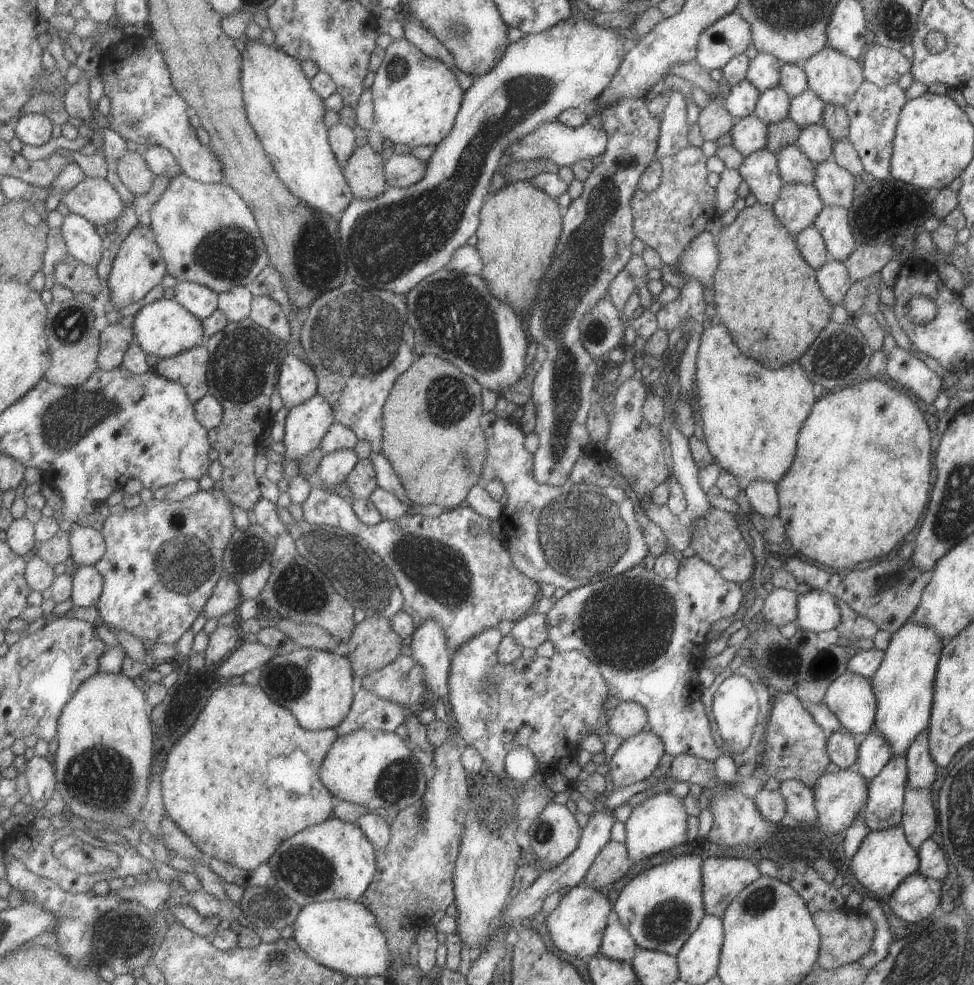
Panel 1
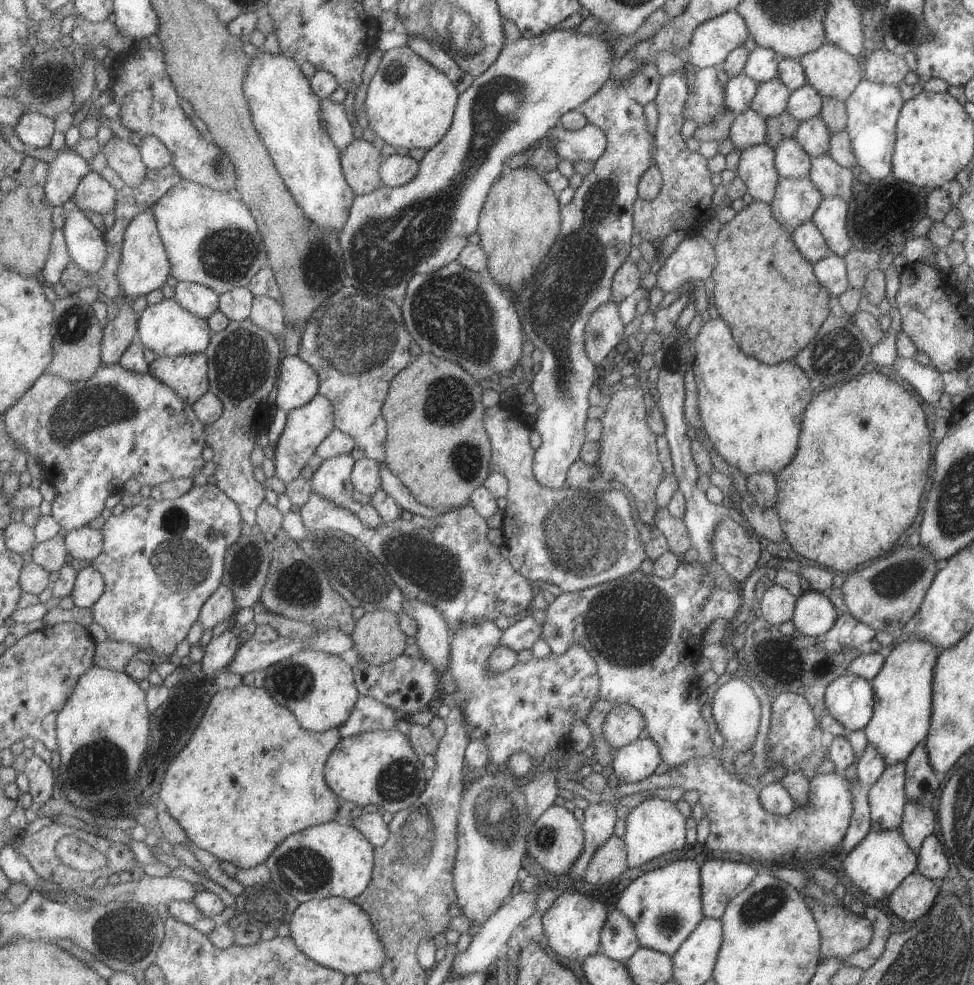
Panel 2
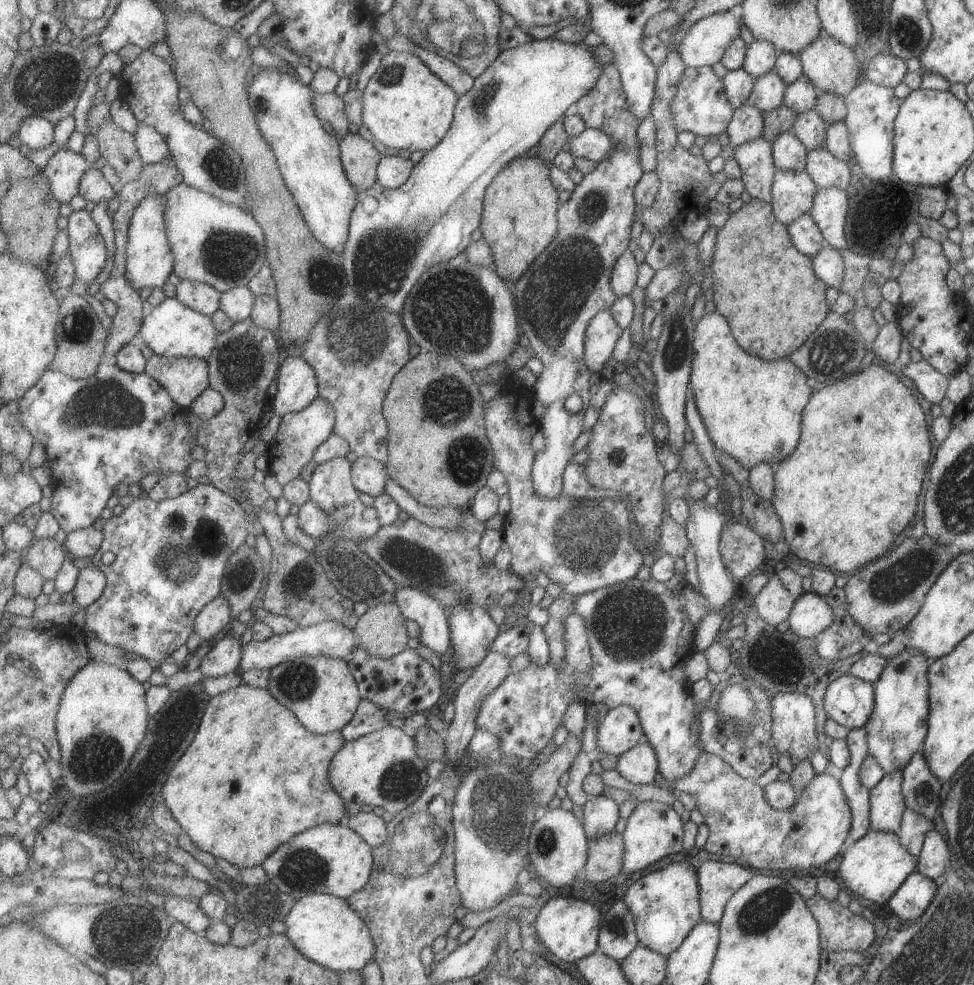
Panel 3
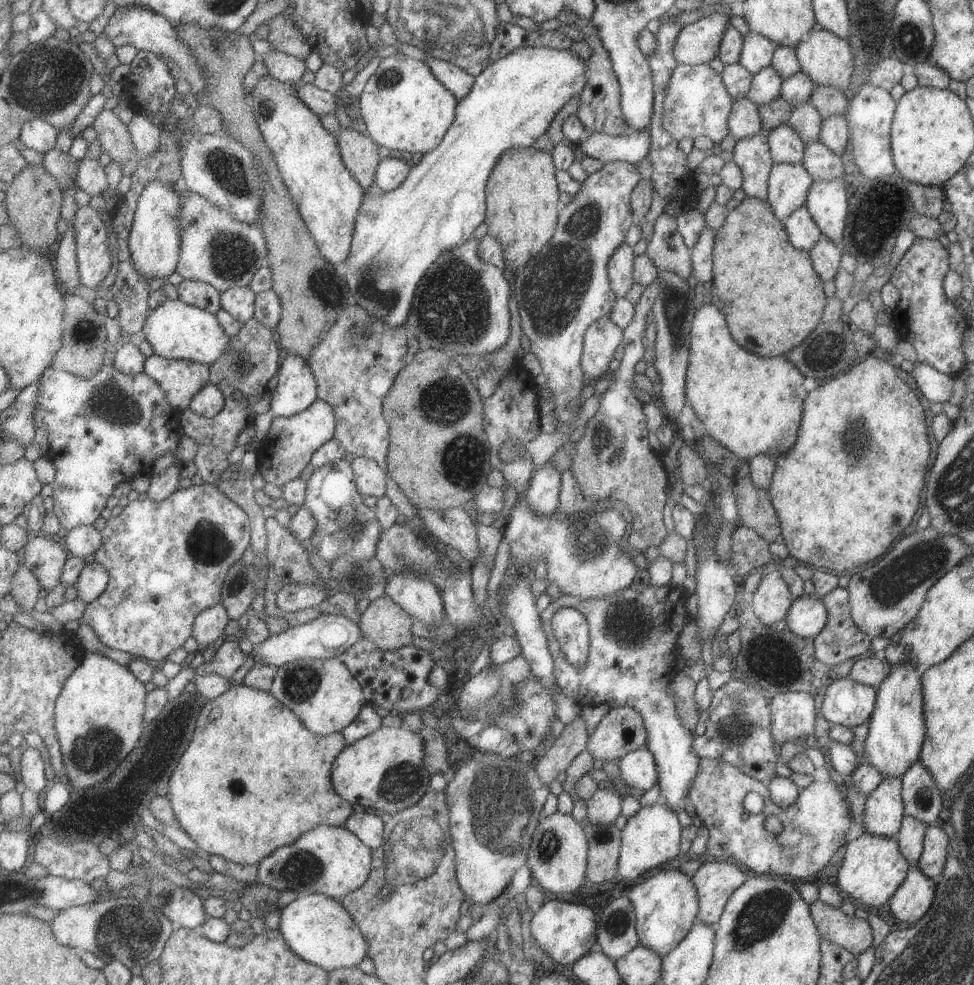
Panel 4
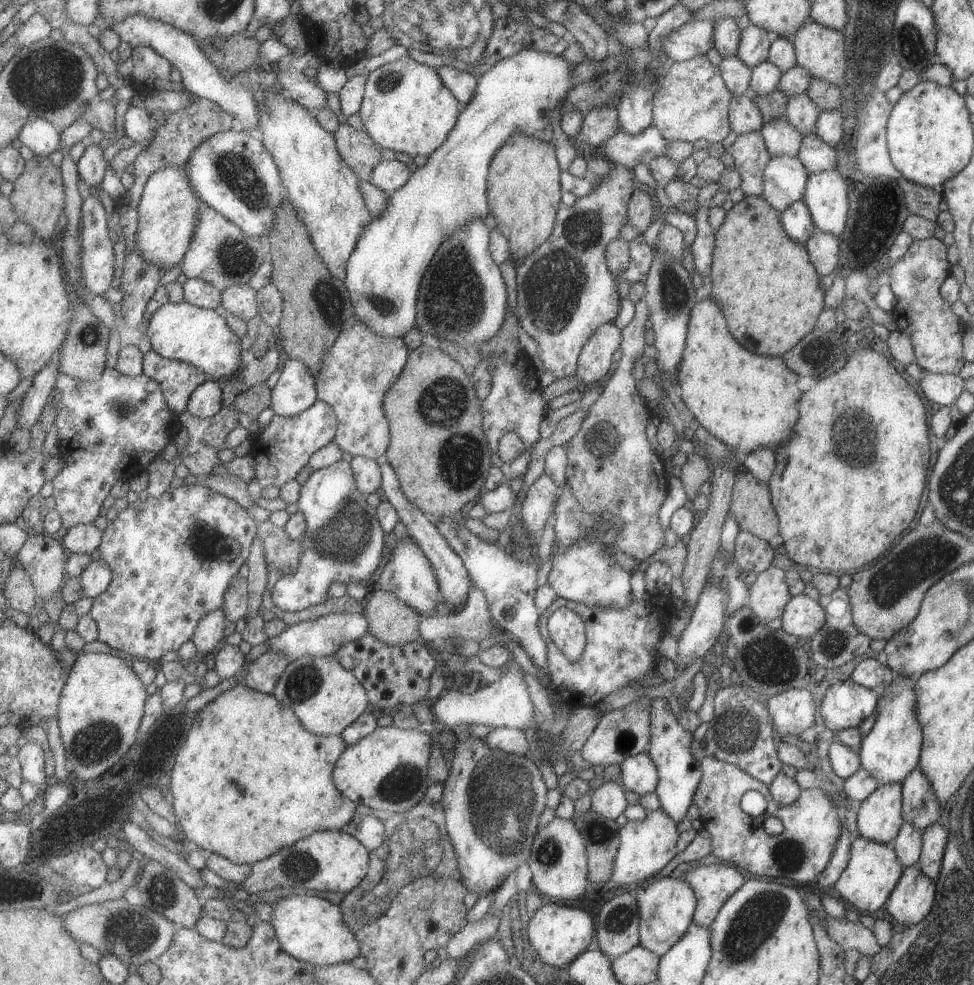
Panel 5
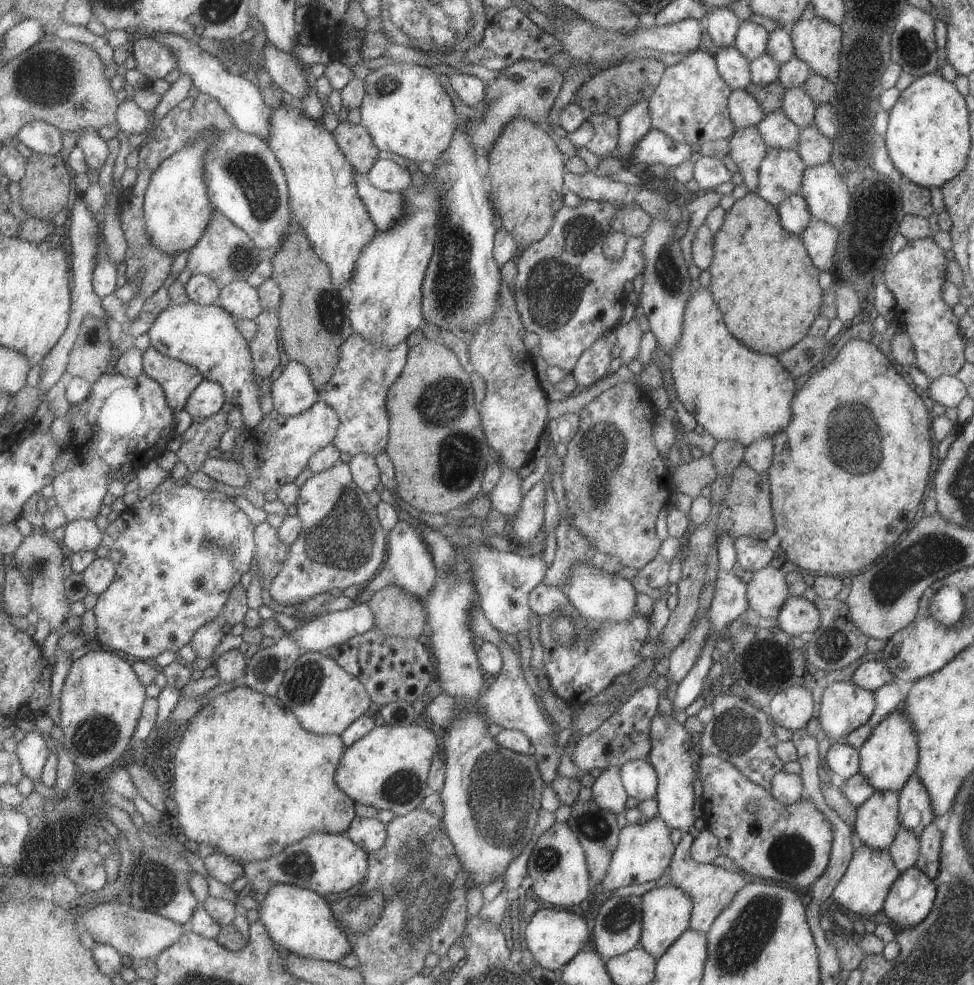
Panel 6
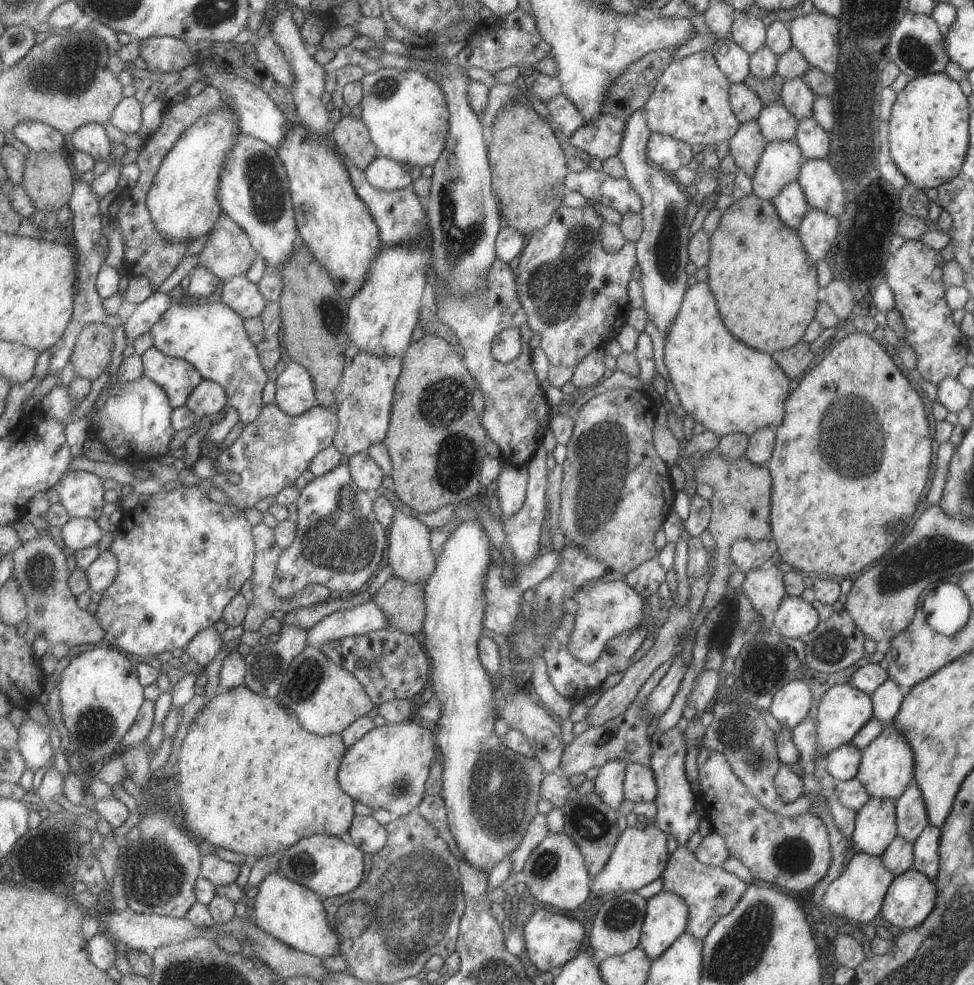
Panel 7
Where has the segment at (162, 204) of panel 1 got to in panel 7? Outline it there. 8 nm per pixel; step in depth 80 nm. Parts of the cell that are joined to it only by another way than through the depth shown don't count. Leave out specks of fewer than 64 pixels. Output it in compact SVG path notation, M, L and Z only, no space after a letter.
M223 211L222 216L217 220L215 229L197 258L198 266L205 266L207 270L215 272L219 279L227 282L235 276L247 275L258 260L259 255L247 232Z

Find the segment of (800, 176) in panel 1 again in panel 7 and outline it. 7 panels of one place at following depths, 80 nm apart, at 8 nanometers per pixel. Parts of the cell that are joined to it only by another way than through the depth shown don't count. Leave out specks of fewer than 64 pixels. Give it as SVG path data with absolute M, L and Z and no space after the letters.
M779 101L763 105L756 122L767 142L795 139L797 120Z

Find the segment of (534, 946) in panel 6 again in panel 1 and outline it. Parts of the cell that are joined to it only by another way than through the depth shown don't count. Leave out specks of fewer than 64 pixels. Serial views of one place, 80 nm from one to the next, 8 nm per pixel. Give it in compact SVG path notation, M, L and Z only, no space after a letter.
M577 885L571 887L545 918L552 944L565 954L577 958L595 956L600 952L602 936L607 926L607 915L611 910L611 903L599 890Z

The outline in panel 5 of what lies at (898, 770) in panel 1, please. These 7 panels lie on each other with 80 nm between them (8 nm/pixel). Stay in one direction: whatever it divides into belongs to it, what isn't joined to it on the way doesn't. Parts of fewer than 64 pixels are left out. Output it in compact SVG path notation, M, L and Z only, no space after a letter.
M887 783L864 798L856 812L858 834L875 842L891 844L902 820L901 783Z

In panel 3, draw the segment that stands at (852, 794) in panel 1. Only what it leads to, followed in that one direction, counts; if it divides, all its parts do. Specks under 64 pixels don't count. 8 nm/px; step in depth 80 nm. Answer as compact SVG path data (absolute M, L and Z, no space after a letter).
M701 751L691 770L668 781L661 779L655 786L691 794L708 826L704 849L722 857L743 860L749 868L759 870L792 870L796 875L812 871L841 851L850 828L850 808L839 781L832 775L820 773L797 794L796 804L787 811L771 808L763 789L752 779L740 777L718 756Z

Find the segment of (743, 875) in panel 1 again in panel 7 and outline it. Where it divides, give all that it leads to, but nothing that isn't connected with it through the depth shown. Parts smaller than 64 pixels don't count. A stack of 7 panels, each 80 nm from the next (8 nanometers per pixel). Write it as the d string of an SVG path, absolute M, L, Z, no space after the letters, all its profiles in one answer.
M686 844L678 848L669 856L661 879L663 890L673 892L687 904L687 925L685 932L693 936L695 940L703 941L711 926L725 914L729 914L748 885L740 880L735 874L729 874L722 867L700 864L695 856L687 850Z

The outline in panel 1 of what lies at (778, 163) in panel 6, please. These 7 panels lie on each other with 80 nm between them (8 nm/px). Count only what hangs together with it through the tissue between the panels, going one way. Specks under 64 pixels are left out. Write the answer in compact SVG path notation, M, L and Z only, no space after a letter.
M782 183L778 199L771 208L785 230L795 236L814 224L823 205L812 184Z

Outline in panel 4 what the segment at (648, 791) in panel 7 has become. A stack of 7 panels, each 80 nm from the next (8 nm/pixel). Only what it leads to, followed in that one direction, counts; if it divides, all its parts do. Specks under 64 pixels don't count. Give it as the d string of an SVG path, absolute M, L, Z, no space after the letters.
M646 745L632 750L618 760L618 769L623 782L631 788L644 792L658 782L653 755Z

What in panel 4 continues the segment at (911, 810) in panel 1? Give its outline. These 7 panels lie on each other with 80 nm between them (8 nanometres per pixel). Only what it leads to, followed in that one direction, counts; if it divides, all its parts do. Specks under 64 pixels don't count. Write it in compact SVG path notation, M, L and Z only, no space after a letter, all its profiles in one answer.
M905 814L903 815L895 839L899 852L909 864L915 865L918 862L918 858L922 853L925 829L926 824L921 823L920 820Z

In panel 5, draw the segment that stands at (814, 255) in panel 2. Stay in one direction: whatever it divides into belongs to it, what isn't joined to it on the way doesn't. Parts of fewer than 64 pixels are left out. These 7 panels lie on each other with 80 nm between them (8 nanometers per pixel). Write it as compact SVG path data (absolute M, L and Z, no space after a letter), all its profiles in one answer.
M802 200L793 202L791 206L787 206L778 216L785 234L791 240L795 240L795 242L799 242L803 246L809 240L809 236L815 232L814 222Z

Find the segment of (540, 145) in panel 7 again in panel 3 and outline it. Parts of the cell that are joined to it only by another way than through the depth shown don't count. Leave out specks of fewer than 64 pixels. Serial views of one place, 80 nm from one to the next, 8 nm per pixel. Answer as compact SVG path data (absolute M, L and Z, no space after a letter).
M537 157L515 158L486 188L479 230L492 252L492 267L509 283L522 278L557 232L558 192L551 184L548 168Z

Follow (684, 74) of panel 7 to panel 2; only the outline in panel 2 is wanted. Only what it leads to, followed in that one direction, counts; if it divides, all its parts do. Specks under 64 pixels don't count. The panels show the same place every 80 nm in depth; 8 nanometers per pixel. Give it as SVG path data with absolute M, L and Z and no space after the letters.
M693 68L688 79L689 84L695 85L685 100L684 119L694 120L696 126L707 124L725 107L723 90L717 81L717 68Z

